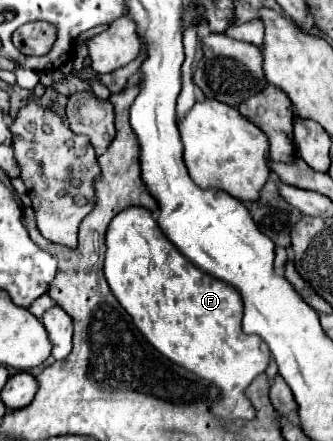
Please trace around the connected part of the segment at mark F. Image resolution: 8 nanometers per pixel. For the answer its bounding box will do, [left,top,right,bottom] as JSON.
[106,207,270,419]

